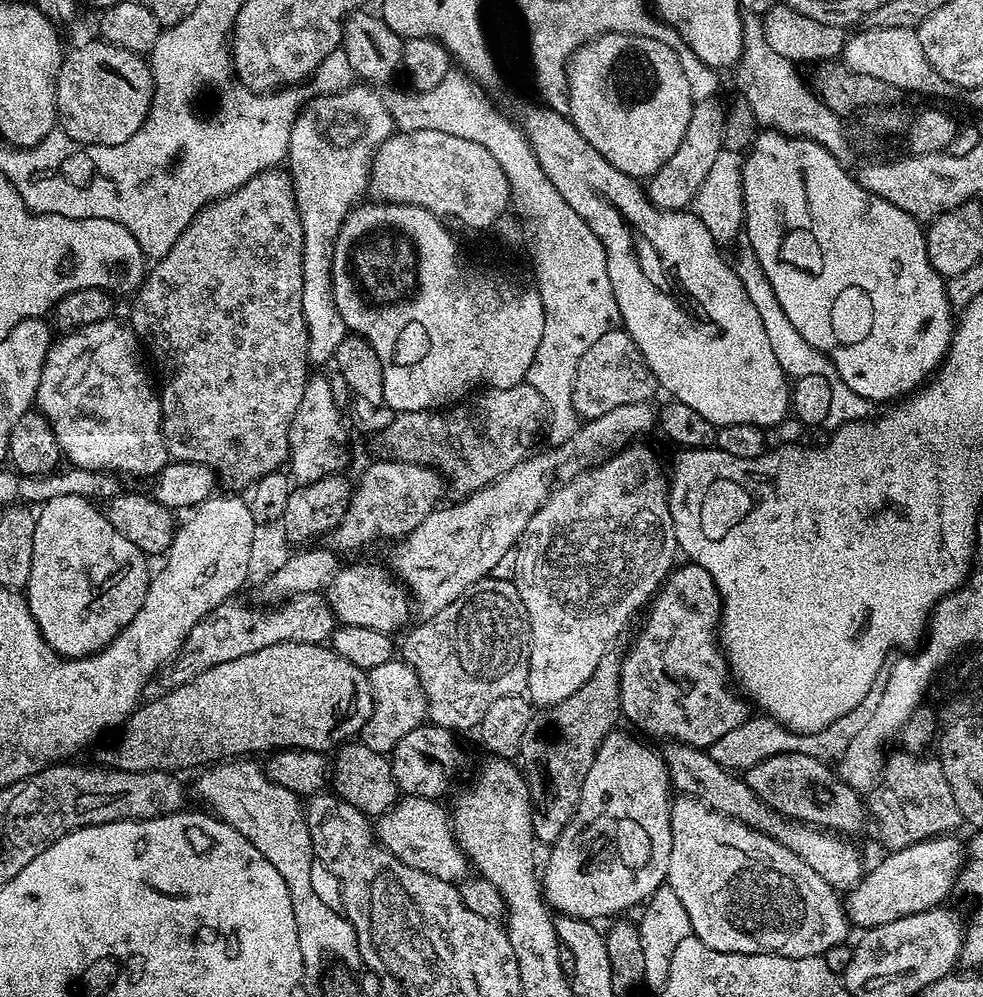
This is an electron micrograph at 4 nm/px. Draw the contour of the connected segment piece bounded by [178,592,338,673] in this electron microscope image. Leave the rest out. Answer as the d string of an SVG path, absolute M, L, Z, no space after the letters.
M306 592L297 596L289 596L279 606L260 606L251 608L243 604L240 598L224 600L214 611L204 616L188 632L184 639L184 647L178 653L178 660L192 667L193 673L206 670L210 666L218 666L218 662L234 662L234 658L242 658L242 654L254 654L254 650L263 650L266 646L274 646L278 642L310 642L324 644L338 627L338 621L328 604L327 595L320 592Z

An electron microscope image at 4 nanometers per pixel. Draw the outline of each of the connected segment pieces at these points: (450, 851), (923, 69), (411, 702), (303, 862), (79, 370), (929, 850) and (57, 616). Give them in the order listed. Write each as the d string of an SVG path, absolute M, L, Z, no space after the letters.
M419 796L397 799L390 809L391 814L385 815L379 821L378 839L401 860L406 860L425 870L432 869L436 875L443 876L445 880L455 881L456 876L465 875L463 872L466 857L460 851L456 833L452 831L451 819L439 820L438 817L432 816L432 804L431 799Z
M871 26L861 27L845 39L842 62L854 74L882 78L882 82L890 82L890 86L904 94L917 92L920 96L952 96L958 92L955 86L946 82L946 78L942 78L942 74L938 74L938 70L934 70L934 66L930 66L915 28L882 30Z
M390 659L367 669L367 673L372 691L372 713L363 726L362 743L370 746L370 750L388 754L398 741L410 734L410 730L425 723L428 703L414 670L403 659Z
M228 758L211 765L210 770L199 773L196 792L202 796L207 807L220 819L234 826L249 840L282 874L286 890L290 890L290 902L294 906L294 922L298 926L298 946L302 950L305 977L312 978L320 972L327 956L337 956L337 961L354 962L360 960L358 938L354 926L343 911L331 908L320 897L316 884L312 881L312 843L310 830L304 817L306 811L301 797L286 786L278 786L268 776L263 767L255 764L252 758Z
M109 318L102 322L94 322L90 326L71 329L67 334L53 343L51 350L48 351L48 357L42 370L42 378L38 382L36 391L35 407L47 418L50 426L54 430L54 438L58 438L63 459L69 465L81 468L83 464L88 464L86 470L96 470L98 472L115 472L121 477L124 476L145 476L151 478L157 472L164 469L165 464L169 463L168 447L164 445L164 435L160 429L160 398L157 389L154 387L154 380L144 373L144 368L140 365L140 352L142 356L142 345L135 332L127 323L119 324L116 318Z
M941 834L930 836L927 840L919 840L906 846L897 848L887 853L885 860L880 860L872 869L865 871L857 884L853 884L846 896L846 911L848 919L860 930L873 928L878 924L885 924L897 920L902 916L909 916L915 912L925 912L927 908L941 905L948 896L948 891L953 891L956 877L959 876L966 855L965 845L960 844L956 834Z
M81 496L47 500L35 517L33 562L26 587L30 614L34 616L42 638L46 638L56 655L75 658L101 652L128 625L134 614L138 614L150 579L149 557L138 550L134 542L122 538L93 501Z

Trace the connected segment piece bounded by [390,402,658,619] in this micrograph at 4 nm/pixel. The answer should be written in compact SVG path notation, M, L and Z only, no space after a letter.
M651 403L631 404L630 406L617 406L614 410L607 411L600 418L586 420L581 423L580 428L569 440L563 441L561 448L552 448L549 452L543 450L528 456L512 470L506 470L506 474L499 476L497 480L482 486L477 492L471 492L468 496L457 499L457 504L449 508L437 506L426 518L422 519L420 525L403 537L392 552L391 571L405 587L408 587L412 597L414 610L419 613L421 619L428 619L434 614L454 602L459 594L474 582L483 580L484 577L495 573L496 567L504 560L504 555L511 553L520 542L520 536L526 530L526 522L534 518L534 514L544 505L544 500L554 487L552 479L556 476L556 468L568 464L571 460L584 460L587 456L595 458L607 458L613 452L619 452L633 443L648 427L655 425L658 420L658 412Z

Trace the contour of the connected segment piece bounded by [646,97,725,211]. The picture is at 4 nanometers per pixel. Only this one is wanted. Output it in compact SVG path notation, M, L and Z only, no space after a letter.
M715 97L697 101L691 110L690 121L674 157L649 177L646 184L648 200L656 208L681 211L689 207L702 182L710 172L716 156L723 150L722 126L725 125L724 106Z

